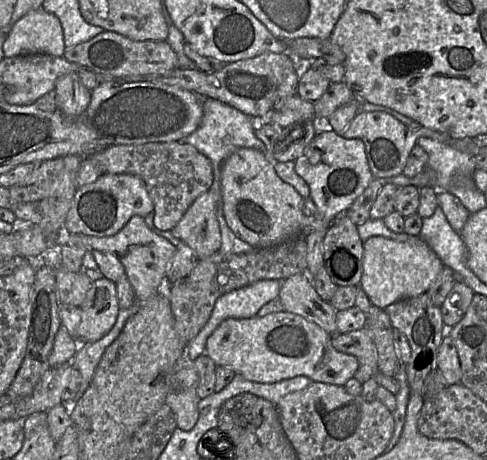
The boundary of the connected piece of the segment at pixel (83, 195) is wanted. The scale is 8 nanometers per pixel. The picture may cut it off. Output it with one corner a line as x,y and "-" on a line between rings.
103,174
96,181
78,187
71,208
65,219
65,228
71,234
107,237
118,233
133,216
145,218
154,209
145,183
137,176
130,174

